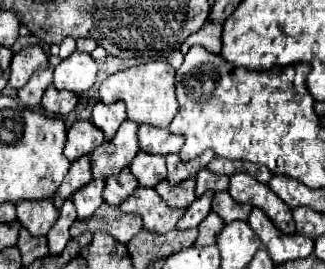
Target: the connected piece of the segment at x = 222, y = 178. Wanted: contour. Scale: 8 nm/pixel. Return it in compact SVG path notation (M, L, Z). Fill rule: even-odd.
M202 169L196 175L196 195L204 195L206 191L226 191L228 189L228 177L226 175L216 175L208 169Z

